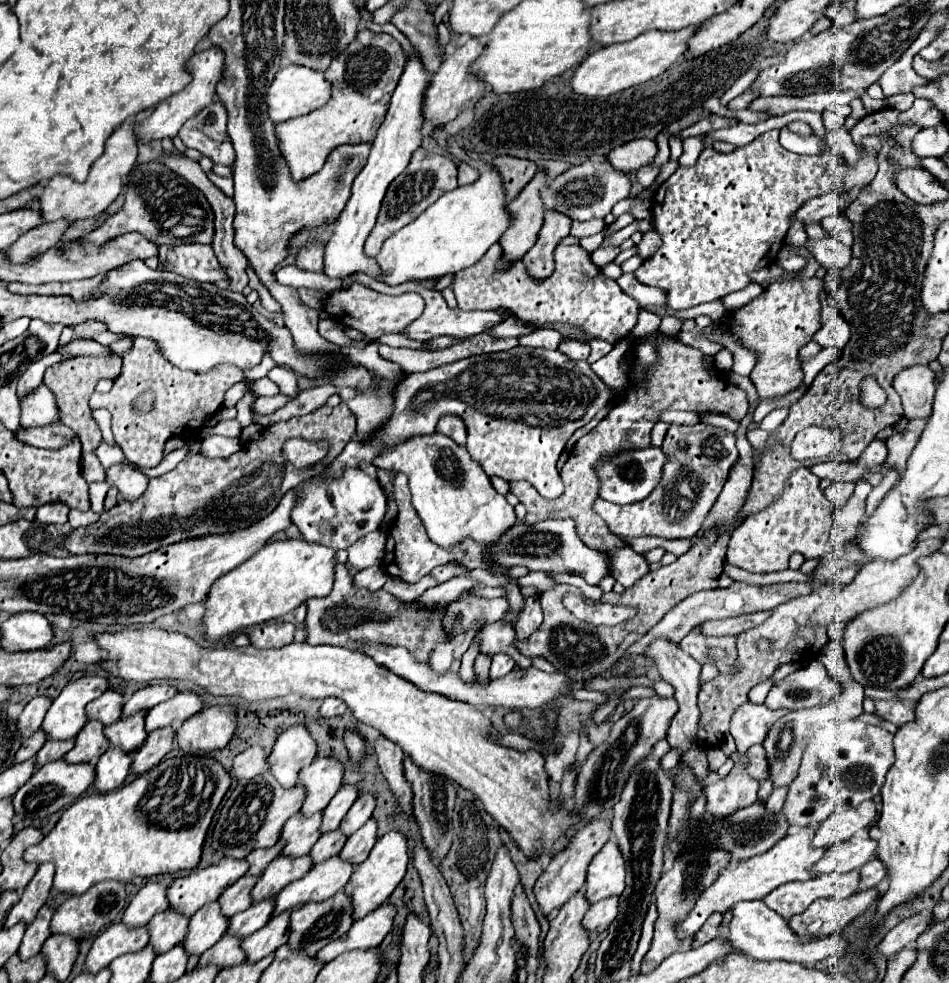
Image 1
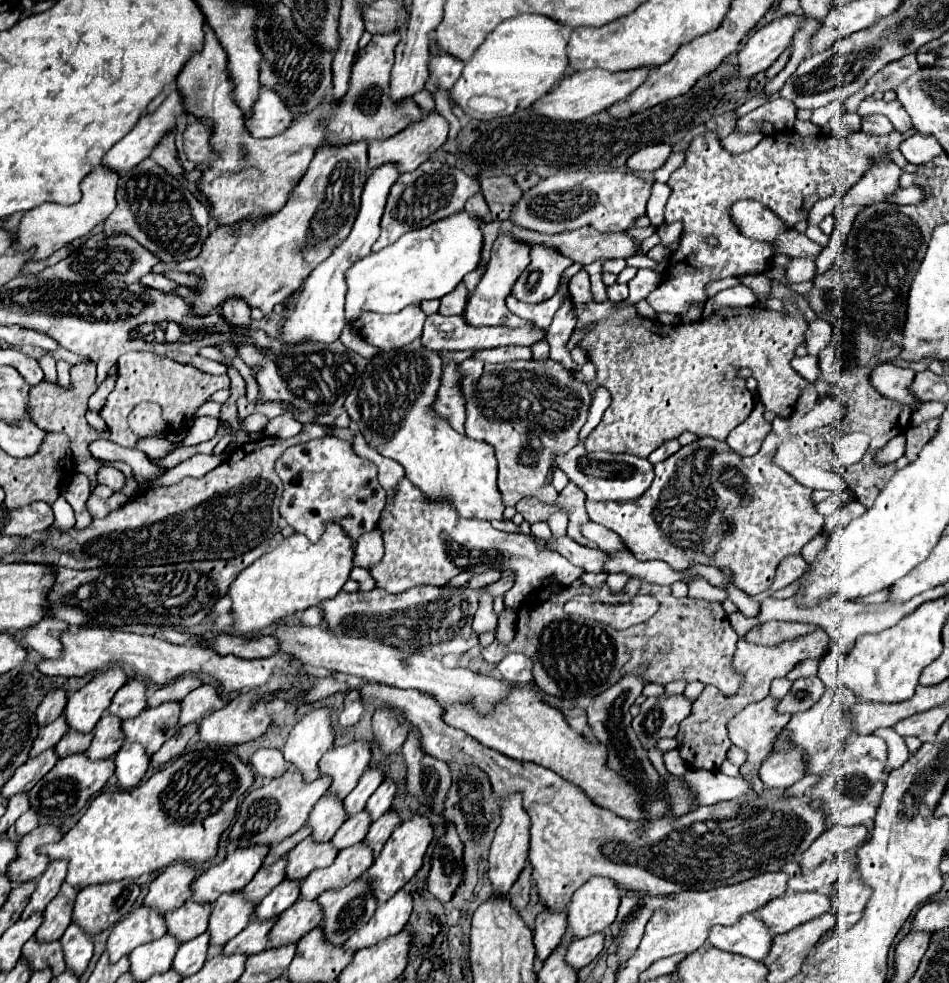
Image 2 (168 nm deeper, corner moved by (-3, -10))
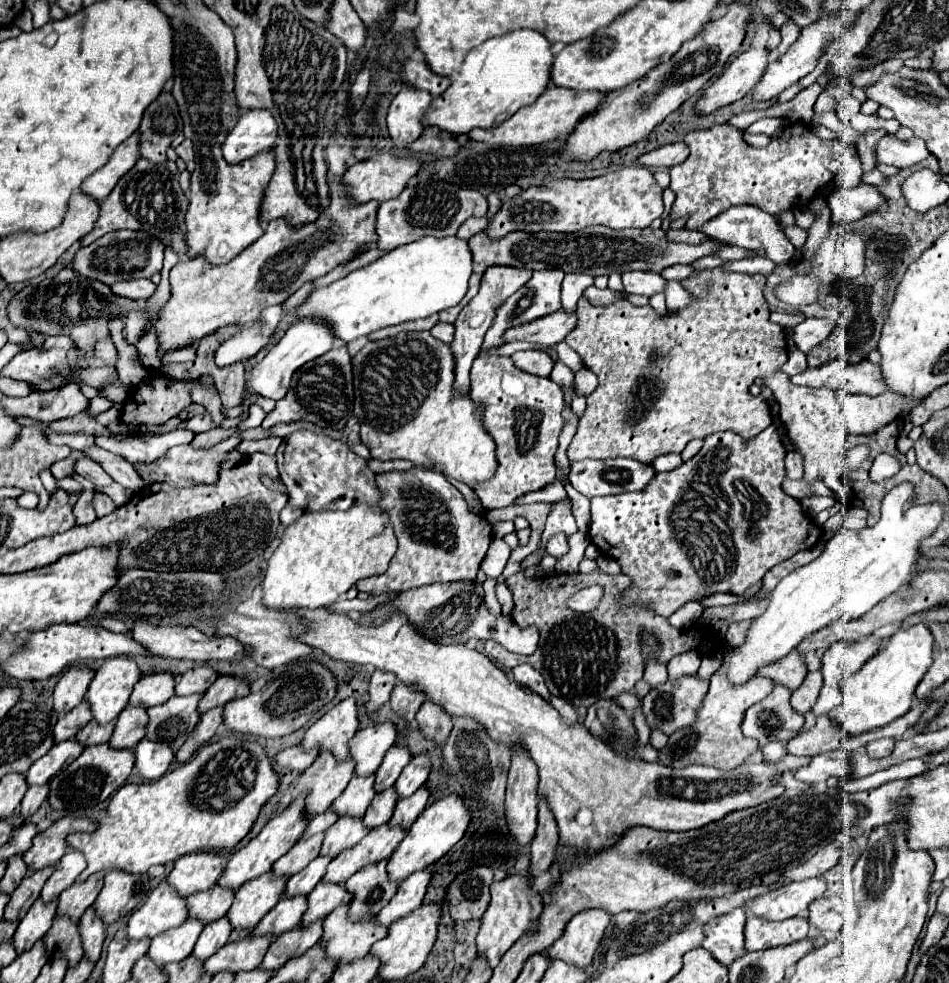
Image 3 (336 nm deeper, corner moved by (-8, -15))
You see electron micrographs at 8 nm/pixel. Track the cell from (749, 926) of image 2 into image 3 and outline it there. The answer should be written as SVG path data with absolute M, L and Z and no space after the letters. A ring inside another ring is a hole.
M735 909L705 927L705 939L701 947L705 947L717 961L729 967L743 953L743 927L745 927L745 911Z

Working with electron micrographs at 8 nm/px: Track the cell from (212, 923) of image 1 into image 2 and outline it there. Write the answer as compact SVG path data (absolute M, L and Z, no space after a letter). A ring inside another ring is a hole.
M232 892L232 894L222 894L210 914L210 944L226 944L232 940L242 928L250 922L250 916L254 914L256 902L246 900L242 892Z

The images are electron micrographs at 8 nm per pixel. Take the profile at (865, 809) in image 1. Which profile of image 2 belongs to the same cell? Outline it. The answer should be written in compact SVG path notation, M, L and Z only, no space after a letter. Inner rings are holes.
M832 826L828 828L824 834L820 834L812 846L802 854L800 858L800 868L802 872L808 872L812 868L816 868L818 864L822 864L824 860L830 860L834 854L842 854L848 852L856 846L860 846L866 838L866 828L864 826Z

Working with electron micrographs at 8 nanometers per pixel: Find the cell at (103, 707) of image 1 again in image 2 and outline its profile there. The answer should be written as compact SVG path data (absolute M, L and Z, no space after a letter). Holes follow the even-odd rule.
M130 680L126 682L114 696L108 712L126 720L126 718L134 718L138 712L142 712L146 708L146 692L148 686L142 680Z

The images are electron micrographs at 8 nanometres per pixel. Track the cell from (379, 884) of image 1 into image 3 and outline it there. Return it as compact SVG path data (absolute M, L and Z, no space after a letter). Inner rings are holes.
M457 795L443 797L443 799L435 801L433 805L429 805L417 817L417 821L411 825L409 833L405 835L405 839L399 843L399 847L389 857L389 861L387 861L389 879L395 883L403 883L403 879L407 879L407 875L413 875L415 871L427 869L437 859L441 859L463 837L463 833L469 825L469 819L471 819L471 815L469 815L467 807L463 805L463 799Z

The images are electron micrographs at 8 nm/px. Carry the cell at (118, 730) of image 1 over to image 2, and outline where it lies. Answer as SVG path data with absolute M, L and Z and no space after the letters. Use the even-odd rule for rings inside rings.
M164 702L156 708L146 708L136 718L124 720L126 742L138 742L146 746L148 754L154 754L162 748L166 740L178 734L180 724L180 702Z

